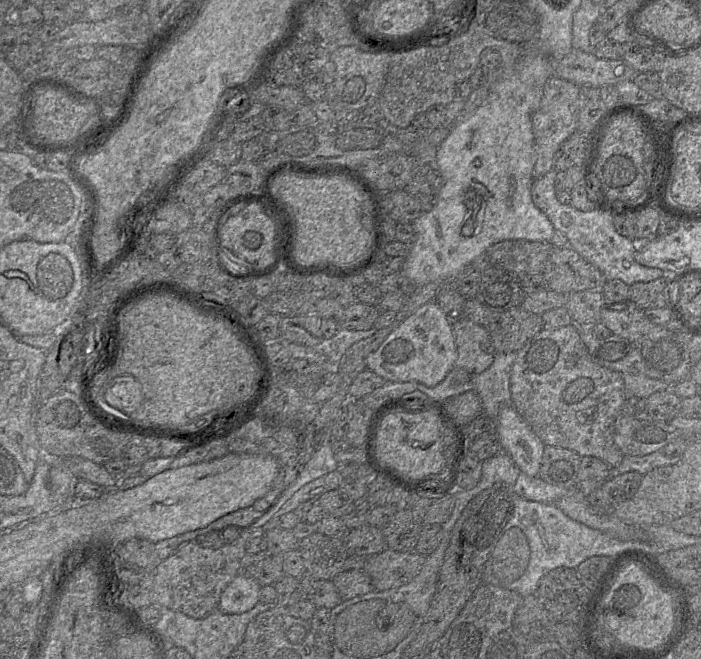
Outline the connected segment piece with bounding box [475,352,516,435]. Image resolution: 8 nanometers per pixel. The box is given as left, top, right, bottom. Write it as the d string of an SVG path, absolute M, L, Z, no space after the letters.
M516 352L495 353L490 367L482 373L475 375L475 392L479 395L483 413L494 421L494 433L496 435L496 418L502 407L511 404L510 371L516 358Z

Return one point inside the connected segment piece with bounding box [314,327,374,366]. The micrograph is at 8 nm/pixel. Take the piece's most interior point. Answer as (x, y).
(334, 348)

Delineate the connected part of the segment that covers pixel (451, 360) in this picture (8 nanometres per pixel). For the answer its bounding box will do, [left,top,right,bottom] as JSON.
[367,302,457,387]

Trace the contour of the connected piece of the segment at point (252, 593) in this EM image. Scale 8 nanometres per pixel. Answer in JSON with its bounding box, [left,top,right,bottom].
[218,573,260,614]

